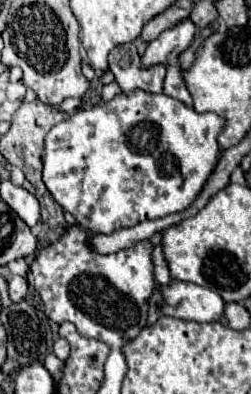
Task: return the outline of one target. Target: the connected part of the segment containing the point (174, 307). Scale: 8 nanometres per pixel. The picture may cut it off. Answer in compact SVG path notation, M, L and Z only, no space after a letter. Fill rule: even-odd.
M170 283L164 289L156 289L150 301L150 315L147 318L147 325L152 326L158 317L172 315L178 319L188 319L188 321L198 321L198 323L214 323L220 321L224 315L224 299L212 291L204 289L194 283ZM164 299L164 307L158 309L156 303Z

